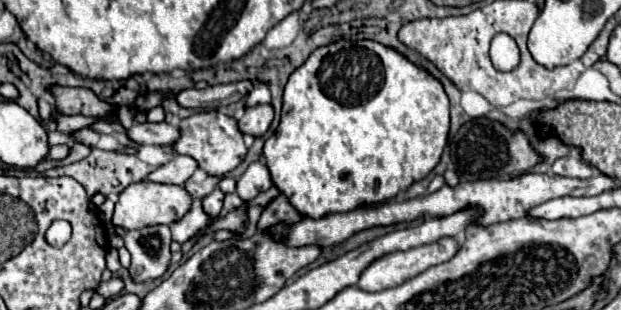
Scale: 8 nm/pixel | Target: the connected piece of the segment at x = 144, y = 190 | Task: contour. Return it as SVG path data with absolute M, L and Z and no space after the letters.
M150 180L138 182L134 186L128 186L124 192L120 192L120 200L116 202L112 224L134 230L134 228L146 228L156 224L172 224L180 220L192 206L192 196L184 186L178 184L154 184Z

